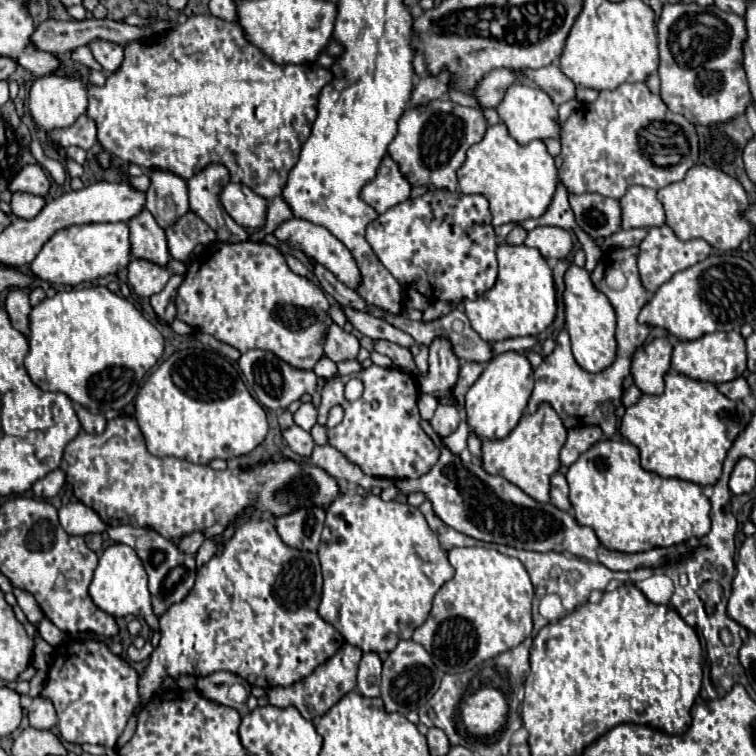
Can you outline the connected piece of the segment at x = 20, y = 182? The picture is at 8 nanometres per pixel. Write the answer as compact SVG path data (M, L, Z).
M26 166L22 168L16 178L10 182L10 190L12 192L28 192L34 196L42 196L46 198L50 192L50 178L46 176L46 172L40 166Z

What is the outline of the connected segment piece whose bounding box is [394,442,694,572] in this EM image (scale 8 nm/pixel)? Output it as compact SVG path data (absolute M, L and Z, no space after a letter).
M436 442L440 448L440 458L418 480L396 480L394 486L402 496L410 496L414 492L422 492L426 500L432 502L434 514L446 522L450 528L472 536L482 542L508 544L514 548L550 552L550 550L568 550L578 558L586 558L598 564L604 564L610 570L636 570L636 568L660 568L668 564L676 564L682 558L688 558L694 552L690 544L678 544L670 548L652 548L648 552L624 554L608 550L600 544L594 530L588 526L580 526L572 514L558 510L554 504L540 504L528 494L524 494L518 486L508 482L502 476L490 476L478 462L464 462L460 456L454 456L442 442Z

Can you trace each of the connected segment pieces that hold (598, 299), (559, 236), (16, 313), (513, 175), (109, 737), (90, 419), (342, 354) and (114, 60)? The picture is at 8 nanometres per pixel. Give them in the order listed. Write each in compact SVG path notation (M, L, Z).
M572 264L566 270L566 330L572 340L572 354L582 370L590 374L598 374L606 370L616 360L616 314L610 306L608 298L598 292L590 280L590 274L584 268Z
M536 226L532 232L528 232L526 246L536 248L542 254L542 258L562 260L572 250L572 238L564 228Z
M12 290L6 298L6 312L10 314L12 326L20 330L24 336L30 336L30 302L24 290Z
M504 124L490 126L486 136L474 144L464 166L458 170L458 190L462 194L482 194L490 202L492 224L502 226L508 222L522 222L528 218L540 218L550 200L554 198L558 186L558 168L554 158L546 150L542 140L532 140L526 146L520 146Z
M74 640L56 648L40 696L54 704L58 730L66 742L112 748L124 732L130 716L142 710L138 680L140 674L136 668L126 658L112 654L104 642Z
M80 408L78 410L78 418L80 418L80 424L86 432L90 434L100 434L106 426L106 418L100 416L100 414L90 414L86 408Z
M332 324L326 336L326 344L324 344L324 352L330 360L334 362L346 362L346 360L356 360L360 350L360 342L354 334L344 332L340 326Z
M96 40L90 44L90 50L94 54L94 58L102 64L106 74L114 74L124 60L124 48L112 42L104 42L104 40Z

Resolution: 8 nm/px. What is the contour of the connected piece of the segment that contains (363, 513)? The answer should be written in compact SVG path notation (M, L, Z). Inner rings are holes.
M344 492L336 502L326 508L326 524L318 546L318 558L322 564L324 590L318 614L330 626L334 626L342 638L360 648L362 652L392 652L398 640L410 640L414 630L420 628L432 606L434 594L444 582L454 576L454 568L440 552L440 542L430 530L422 512L398 500L384 502L378 496L358 496Z

